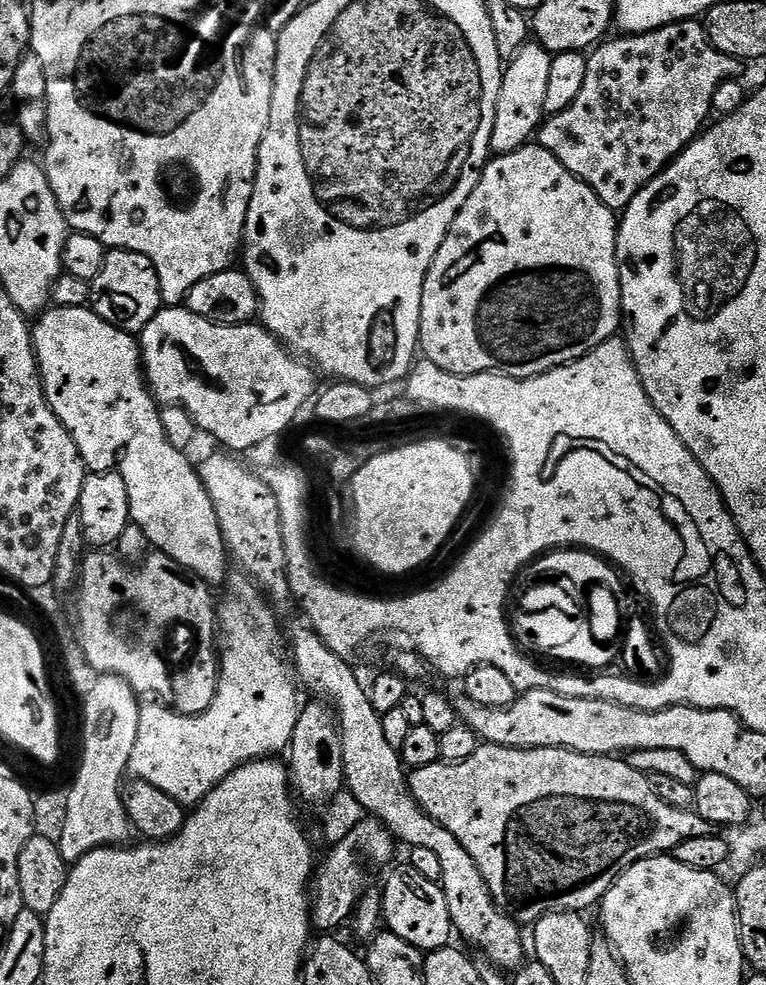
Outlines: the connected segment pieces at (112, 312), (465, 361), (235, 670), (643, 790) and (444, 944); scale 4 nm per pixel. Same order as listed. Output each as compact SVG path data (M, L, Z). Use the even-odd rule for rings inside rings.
M113 248L102 262L102 270L98 270L98 278L90 281L92 285L91 307L114 326L124 332L139 334L144 331L156 315L160 313L160 283L154 270L154 262L146 258L146 254L138 254L130 250Z
M529 142L524 147L514 150L505 156L493 155L488 163L484 166L484 173L480 176L478 186L474 186L474 190L470 194L470 198L466 198L466 202L462 206L462 210L458 210L458 214L454 218L454 222L450 226L450 230L446 234L446 238L442 242L442 246L438 250L438 254L434 258L434 262L430 266L430 270L426 274L426 282L422 290L422 318L420 319L420 346L419 351L430 361L434 362L434 366L438 366L442 370L446 370L450 374L458 374L459 376L473 376L474 374L482 374L483 372L499 372L505 376L512 376L516 380L525 380L531 376L540 376L543 372L549 372L555 368L561 368L564 364L574 362L578 358L582 358L590 350L594 350L602 342L613 339L617 335L616 327L622 324L622 309L620 306L620 271L618 270L618 262L616 261L616 230L618 227L618 216L613 209L607 208L605 204L598 198L598 194L584 180L578 179L574 174L570 174L570 170L566 170L566 166L562 166L562 162L558 162L558 158L554 154L550 154L550 150L546 150L539 142Z
M229 575L228 593L221 599L218 604L218 659L220 662L220 681L216 687L216 697L214 702L201 714L201 716L182 716L174 714L172 709L159 703L148 702L140 709L140 717L138 718L138 742L134 742L134 754L130 754L130 762L128 763L128 772L135 779L144 780L150 786L154 786L158 790L162 790L166 794L170 794L170 798L174 798L178 803L185 806L195 806L201 800L206 798L206 794L210 794L210 790L214 790L217 784L224 781L234 770L238 770L243 764L249 764L252 760L262 760L265 758L275 757L276 752L280 752L289 747L292 743L292 735L294 734L294 726L300 717L302 707L301 701L296 701L296 688L298 689L298 680L291 667L288 668L284 662L286 660L286 636L280 633L280 624L276 621L276 616L272 613L273 605L266 599L265 593L247 575L240 576Z
M487 742L481 743L479 748L474 750L474 754L470 754L470 758L466 758L457 764L450 764L441 762L434 766L422 766L421 768L411 769L410 775L407 777L408 791L411 792L412 797L420 803L420 809L426 815L432 816L441 824L446 826L446 830L450 830L450 834L454 834L454 838L458 838L458 842L466 850L466 854L470 854L470 858L474 858L474 862L478 866L478 870L482 874L482 878L488 887L488 893L492 895L492 900L506 915L512 917L517 924L521 926L535 925L537 920L541 920L546 914L554 914L555 912L578 912L581 914L587 913L587 908L595 909L603 900L604 895L614 886L614 882L619 878L624 871L626 871L631 864L637 864L640 860L645 860L651 856L659 856L661 854L671 853L672 849L676 848L682 842L686 842L686 838L702 838L709 835L710 825L701 818L700 815L692 808L675 808L666 802L662 802L662 798L658 798L658 794L654 794L654 790L650 786L648 776L643 772L634 770L629 764L627 759L617 758L615 755L610 756L591 756L585 752L575 752L569 748L503 748L497 744L490 744Z
M411 866L403 867L393 867L393 872L389 874L384 888L382 887L383 923L387 931L398 934L398 938L406 938L410 946L419 948L425 954L449 947L454 940L454 929L443 888L430 882L430 878L422 878L422 874L418 874L418 870Z

